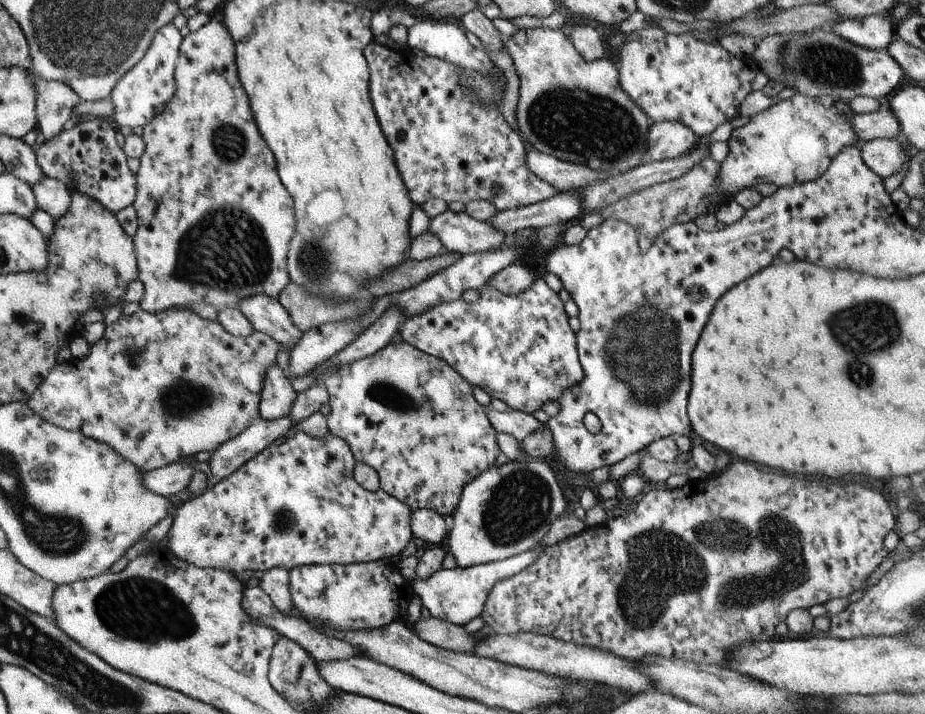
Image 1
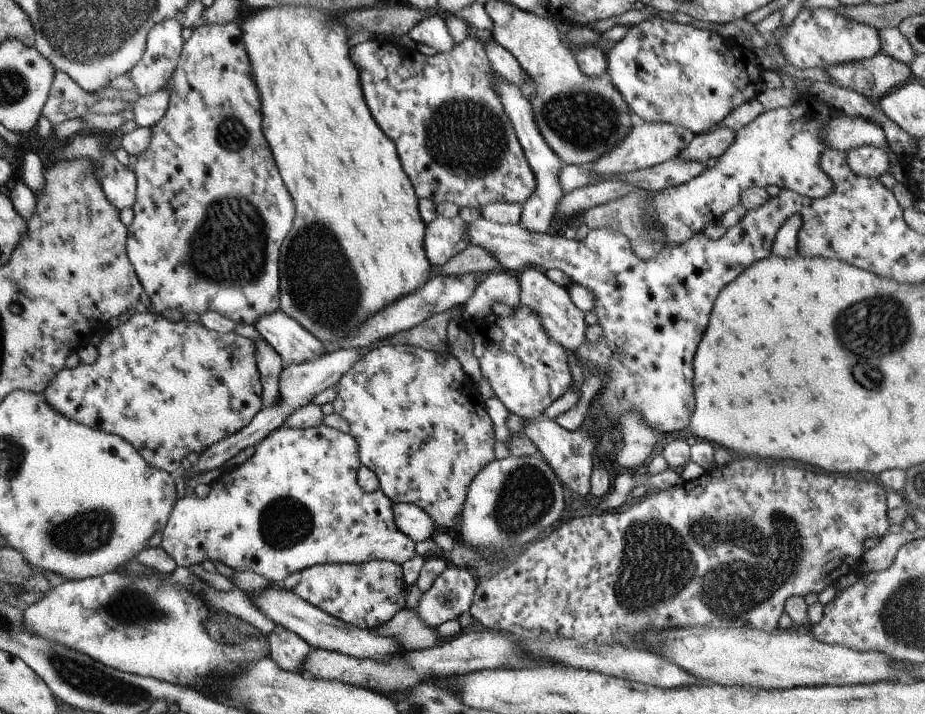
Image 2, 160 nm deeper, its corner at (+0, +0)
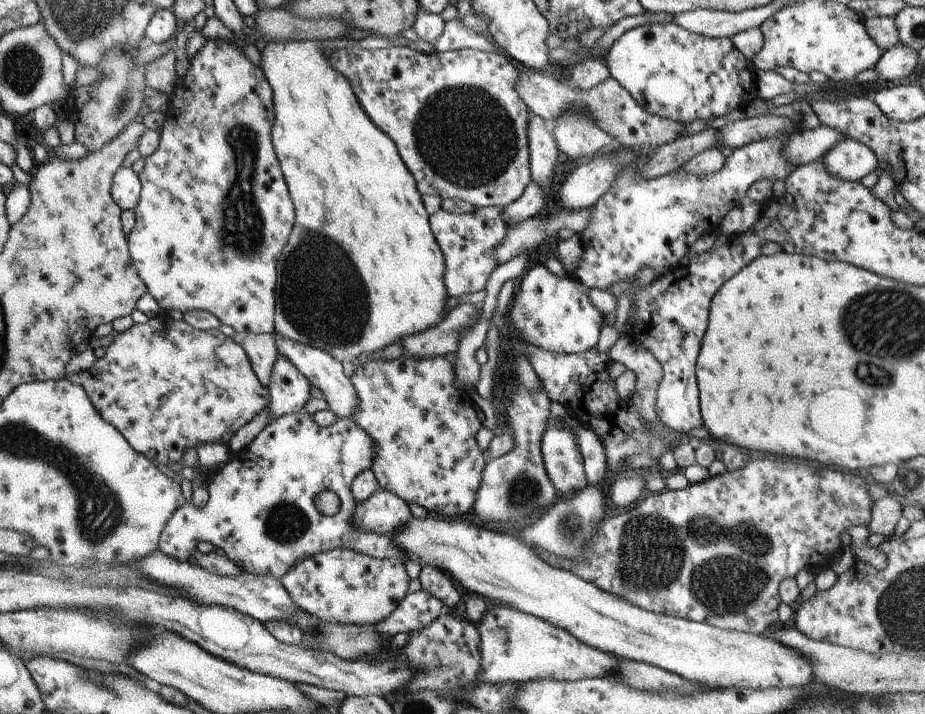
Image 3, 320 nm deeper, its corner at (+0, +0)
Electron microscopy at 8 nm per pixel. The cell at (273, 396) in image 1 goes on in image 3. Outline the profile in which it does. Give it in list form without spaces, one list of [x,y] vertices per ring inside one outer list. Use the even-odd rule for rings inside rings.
[[[234,332],[230,337],[245,351],[257,380],[267,387],[273,363],[278,355],[274,333],[254,335],[253,333]]]

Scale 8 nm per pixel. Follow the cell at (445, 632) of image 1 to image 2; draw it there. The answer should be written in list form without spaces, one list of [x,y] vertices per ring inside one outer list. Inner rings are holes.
[[[411,609],[397,611],[387,622],[373,629],[382,637],[396,640],[407,651],[420,651],[437,644],[435,629],[418,619]]]

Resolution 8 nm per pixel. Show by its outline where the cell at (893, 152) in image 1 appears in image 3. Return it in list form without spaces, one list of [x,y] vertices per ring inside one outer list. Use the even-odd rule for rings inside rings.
[[[839,139],[833,146],[830,146],[822,156],[822,166],[825,172],[833,178],[842,181],[859,181],[869,172],[876,172],[876,156],[864,144],[853,139]]]

